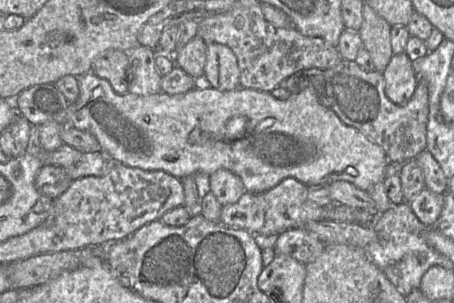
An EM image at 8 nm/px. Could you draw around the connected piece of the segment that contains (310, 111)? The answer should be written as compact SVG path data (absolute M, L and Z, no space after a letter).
M91 72L76 78L79 96L68 106L66 123L91 133L98 140L104 155L113 162L145 171L164 171L179 179L197 172L211 175L219 169L227 169L240 177L246 191L251 193L265 192L288 177L307 186L347 181L367 191L387 176L390 161L384 149L356 128L344 124L325 105L325 98L321 99L312 84L280 100L270 92L241 86L230 91L219 91L201 85L179 95L168 95L165 92L149 96L129 92L119 95L107 80Z

